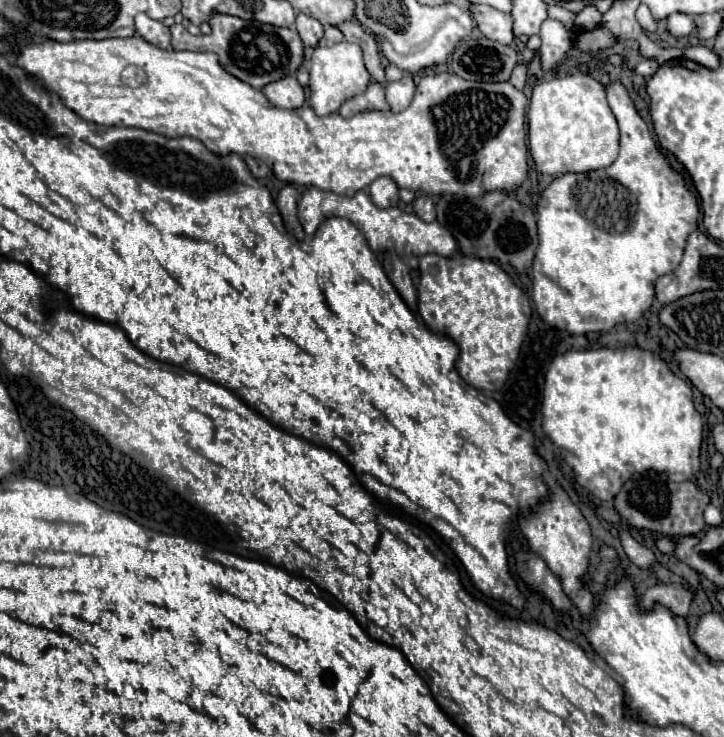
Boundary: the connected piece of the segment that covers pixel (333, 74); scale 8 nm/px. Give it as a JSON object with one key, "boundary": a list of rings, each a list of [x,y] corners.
{"boundary":[[[341,41],[333,47],[315,47],[309,63],[311,63],[311,67],[309,67],[309,75],[311,75],[309,103],[317,115],[331,115],[331,113],[339,111],[339,107],[341,107],[341,103],[345,103],[345,99],[351,99],[353,95],[359,95],[361,91],[365,91],[365,87],[371,81],[369,73],[365,71],[365,65],[361,63],[361,47],[357,47],[355,43]]]}

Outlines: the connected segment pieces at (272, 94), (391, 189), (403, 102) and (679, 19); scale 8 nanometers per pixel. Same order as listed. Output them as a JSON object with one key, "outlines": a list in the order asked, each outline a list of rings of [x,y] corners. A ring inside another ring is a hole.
{"outlines":[[[[293,75],[267,83],[263,87],[263,93],[275,107],[281,107],[281,109],[297,109],[305,103],[303,87],[297,83],[297,79]]],[[[379,177],[369,185],[369,195],[373,199],[373,203],[381,209],[387,207],[395,207],[399,203],[399,189],[395,185],[393,179],[389,177]]],[[[405,75],[401,81],[389,83],[385,87],[385,95],[387,95],[387,101],[389,101],[393,113],[399,113],[399,111],[407,109],[409,103],[411,103],[411,99],[413,99],[413,95],[415,95],[413,77],[411,75]]],[[[675,13],[675,15],[667,17],[667,27],[665,29],[669,31],[669,35],[673,35],[677,39],[685,39],[685,37],[691,35],[693,27],[695,27],[695,23],[693,23],[693,19],[689,15]]]]}

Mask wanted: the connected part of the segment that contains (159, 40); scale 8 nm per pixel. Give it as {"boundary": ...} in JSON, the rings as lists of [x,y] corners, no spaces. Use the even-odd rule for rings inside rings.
{"boundary":[[[141,13],[141,15],[135,17],[135,27],[137,27],[137,33],[145,41],[149,41],[151,45],[155,45],[159,49],[171,49],[169,27],[165,27],[161,21],[149,19],[145,13]]]}

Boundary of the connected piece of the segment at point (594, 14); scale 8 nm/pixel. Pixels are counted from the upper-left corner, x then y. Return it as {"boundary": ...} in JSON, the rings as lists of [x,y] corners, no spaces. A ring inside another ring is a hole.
{"boundary":[[[585,7],[585,11],[581,11],[577,17],[575,17],[575,27],[577,29],[595,29],[601,25],[601,13],[599,11],[593,11],[593,7]]]}

